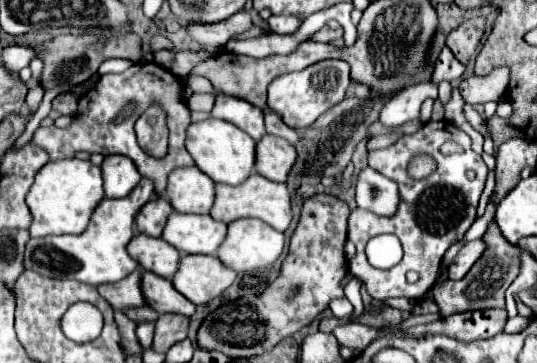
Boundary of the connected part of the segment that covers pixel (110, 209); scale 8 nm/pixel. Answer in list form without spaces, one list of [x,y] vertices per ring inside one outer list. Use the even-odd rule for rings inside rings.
[[[143,177],[127,197],[103,199],[95,207],[95,213],[91,213],[91,221],[81,235],[49,235],[29,239],[23,257],[25,269],[51,279],[77,279],[87,285],[121,281],[137,269],[137,261],[129,257],[125,247],[135,235],[135,213],[151,199],[153,189],[151,179]]]

